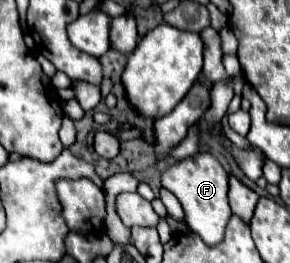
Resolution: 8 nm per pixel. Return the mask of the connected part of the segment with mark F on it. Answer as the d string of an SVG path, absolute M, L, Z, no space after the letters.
M203 151L193 157L181 159L163 173L161 183L183 205L185 223L191 227L191 231L197 233L205 243L217 245L223 239L223 231L231 215L231 209L227 203L227 171L217 161L217 157Z

